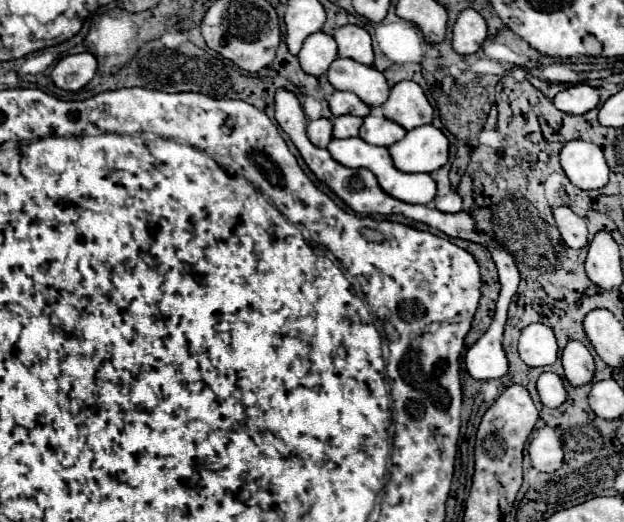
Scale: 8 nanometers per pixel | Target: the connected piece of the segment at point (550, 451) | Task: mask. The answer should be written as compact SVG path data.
M543 426L535 432L535 438L529 444L529 458L539 472L555 472L563 466L563 448L553 428Z

